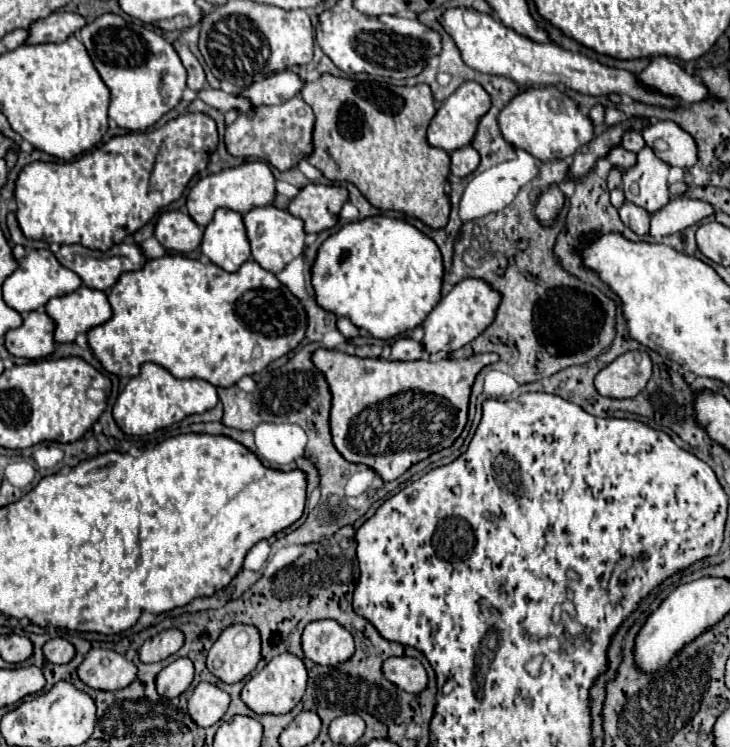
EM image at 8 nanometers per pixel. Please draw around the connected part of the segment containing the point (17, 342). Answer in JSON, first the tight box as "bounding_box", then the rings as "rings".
{"bounding_box":[6,311,54,359],"rings":[[[32,311],[18,329],[6,333],[6,349],[22,359],[44,359],[54,353],[54,321],[46,311]]]}

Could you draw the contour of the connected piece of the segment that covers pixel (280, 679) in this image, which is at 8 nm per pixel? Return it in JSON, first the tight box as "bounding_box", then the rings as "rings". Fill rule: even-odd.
{"bounding_box":[242,653,308,715],"rings":[[[282,653],[282,655],[274,657],[262,671],[252,675],[252,679],[242,689],[242,701],[254,713],[282,715],[282,713],[292,711],[298,705],[298,701],[302,699],[302,695],[306,691],[306,681],[308,681],[308,675],[306,675],[306,667],[304,667],[302,659],[298,659],[292,653]]]}

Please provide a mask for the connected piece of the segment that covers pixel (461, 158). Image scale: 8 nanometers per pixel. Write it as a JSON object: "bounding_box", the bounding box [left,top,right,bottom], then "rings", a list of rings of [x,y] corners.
{"bounding_box":[450,145,480,177],"rings":[[[472,145],[452,151],[450,157],[452,157],[452,175],[456,177],[466,177],[480,165],[480,155]]]}

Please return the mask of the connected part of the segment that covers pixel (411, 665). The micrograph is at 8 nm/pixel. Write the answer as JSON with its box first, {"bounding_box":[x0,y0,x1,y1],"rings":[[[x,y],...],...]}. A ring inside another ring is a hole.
{"bounding_box":[382,657,428,693],"rings":[[[388,657],[382,663],[382,673],[388,681],[408,693],[420,693],[428,683],[422,663],[412,657]]]}

